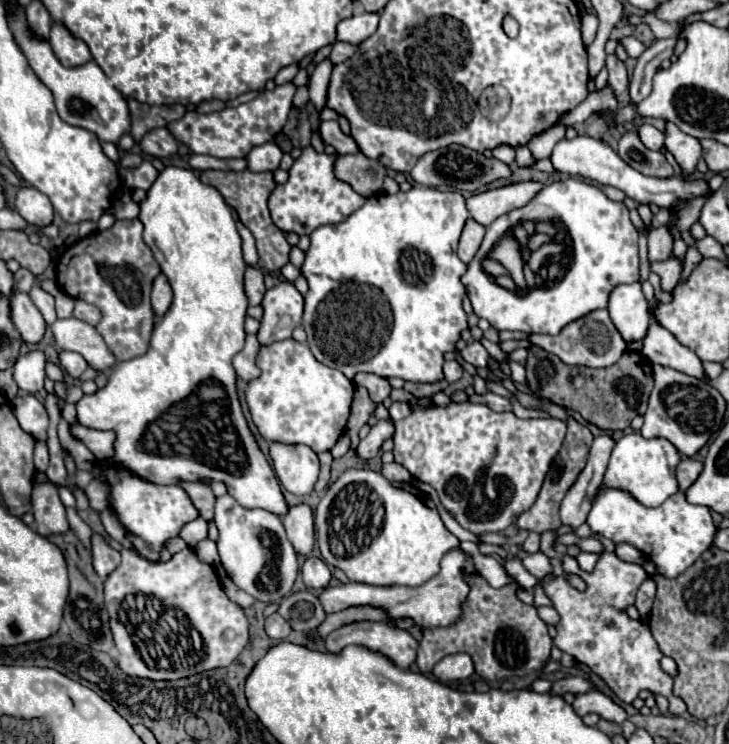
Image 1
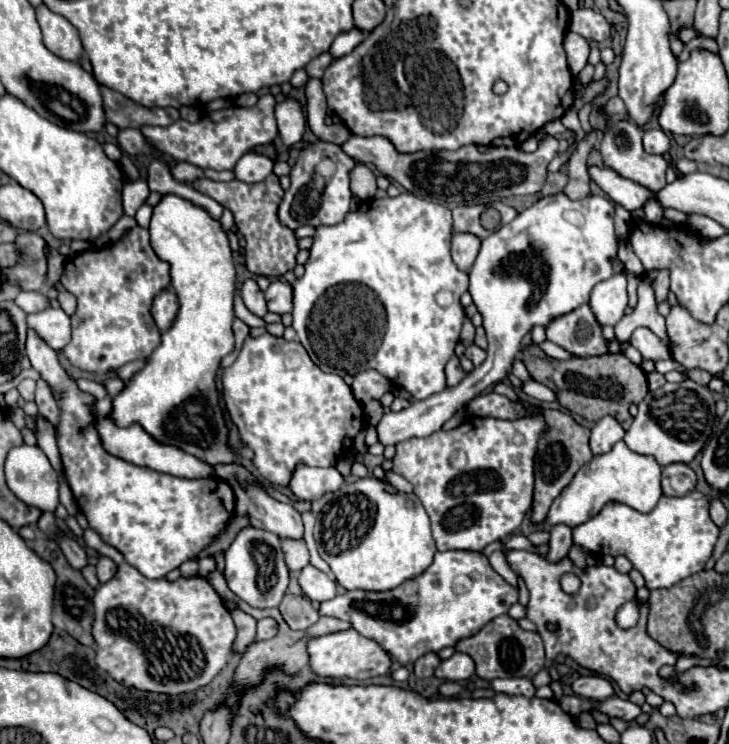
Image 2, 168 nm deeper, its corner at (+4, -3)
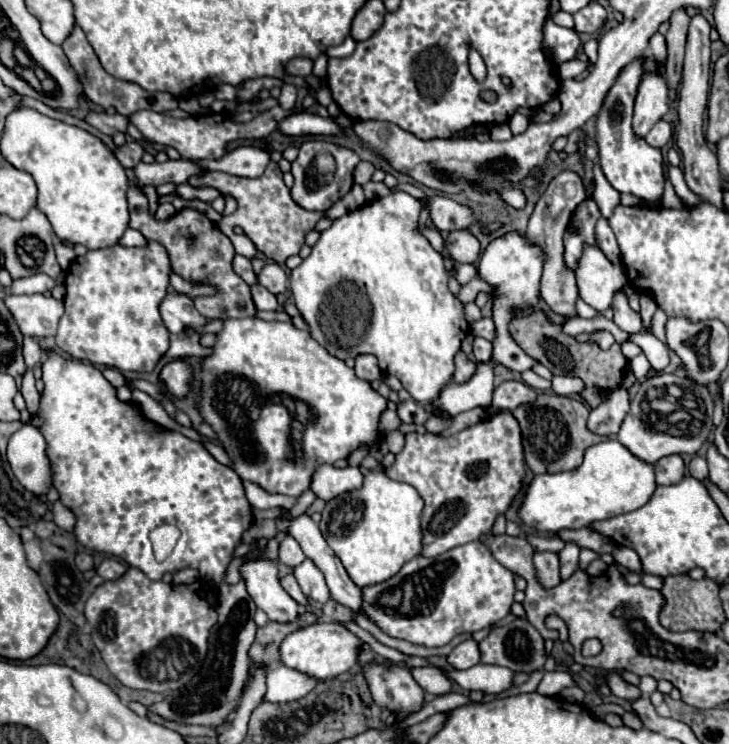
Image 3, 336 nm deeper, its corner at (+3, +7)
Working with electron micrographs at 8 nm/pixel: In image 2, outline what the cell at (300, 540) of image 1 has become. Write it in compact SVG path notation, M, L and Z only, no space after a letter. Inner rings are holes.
M284 540L282 550L284 550L288 570L302 570L310 562L308 548L302 540Z

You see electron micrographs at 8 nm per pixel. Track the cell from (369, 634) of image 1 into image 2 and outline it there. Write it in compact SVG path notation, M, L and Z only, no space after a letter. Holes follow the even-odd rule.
M348 628L344 632L334 632L334 634L312 638L306 644L306 652L310 656L308 664L310 664L312 672L318 674L320 678L370 680L374 676L386 674L388 668L390 668L388 652L384 652L378 644L374 644L374 640L364 638L358 632L354 632L354 628Z

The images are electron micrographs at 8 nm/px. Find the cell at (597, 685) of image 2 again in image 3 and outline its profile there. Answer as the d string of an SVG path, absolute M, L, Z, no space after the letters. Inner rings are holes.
M605 672L605 684L611 688L611 694L617 698L625 698L625 700L637 700L641 696L637 686L627 684L617 672Z

